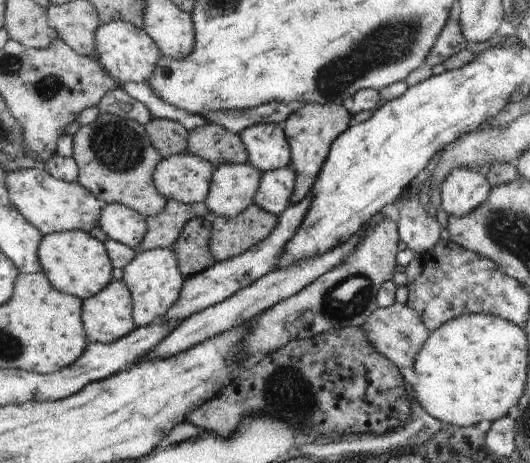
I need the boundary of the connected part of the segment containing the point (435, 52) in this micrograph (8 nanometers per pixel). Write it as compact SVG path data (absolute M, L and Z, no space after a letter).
M448 20L425 62L430 68L433 68L436 64L444 63L448 58L466 48L466 44L467 40L462 34L460 22Z

